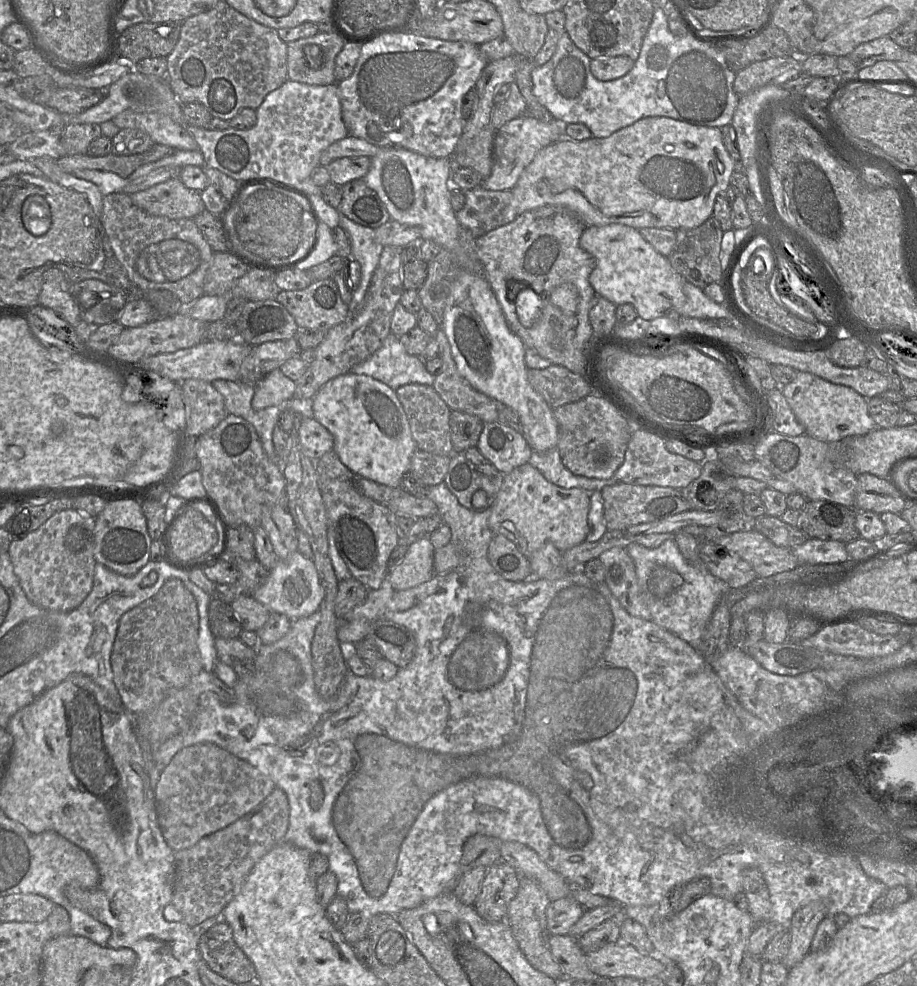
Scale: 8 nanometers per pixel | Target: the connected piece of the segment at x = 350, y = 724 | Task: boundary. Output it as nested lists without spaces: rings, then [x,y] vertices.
[[[445,482],[430,487],[427,497],[432,500],[437,506],[438,512],[442,517],[444,524],[450,527],[452,532],[451,543],[462,550],[462,561],[458,565],[458,567],[456,567],[451,572],[445,575],[438,576],[438,587],[436,592],[427,596],[417,605],[401,612],[386,611],[381,616],[381,619],[391,620],[399,625],[402,625],[413,634],[416,641],[416,651],[412,661],[406,667],[399,669],[394,678],[388,681],[378,680],[376,678],[373,678],[372,676],[357,676],[347,667],[345,678],[340,686],[337,696],[331,700],[325,700],[319,696],[315,689],[314,670],[311,654],[311,644],[315,634],[315,629],[321,620],[320,610],[309,616],[293,620],[289,632],[283,638],[273,644],[261,644],[258,647],[257,654],[254,660],[254,671],[248,677],[238,678],[238,681],[233,688],[235,700],[232,704],[223,704],[219,700],[217,695],[212,691],[203,692],[199,698],[199,709],[195,716],[193,726],[187,732],[173,736],[157,747],[152,747],[153,760],[160,770],[163,770],[170,763],[170,761],[178,751],[187,746],[199,743],[215,744],[227,750],[237,758],[242,759],[257,768],[261,773],[263,773],[273,781],[275,787],[282,789],[287,796],[289,804],[289,826],[283,841],[298,848],[305,849],[312,855],[315,853],[319,853],[327,857],[329,870],[332,871],[337,877],[337,895],[345,900],[349,912],[364,913],[369,919],[374,915],[381,913],[396,916],[402,910],[415,908],[422,904],[424,901],[441,895],[441,891],[451,887],[455,881],[455,878],[459,874],[459,862],[461,859],[463,846],[467,839],[475,835],[476,833],[482,833],[488,836],[496,837],[502,842],[520,842],[535,851],[546,865],[561,874],[566,881],[572,881],[594,895],[606,897],[611,899],[612,901],[617,901],[623,906],[656,906],[661,902],[664,895],[674,886],[685,884],[701,878],[707,878],[710,881],[710,894],[733,902],[735,896],[742,893],[743,873],[747,869],[754,867],[762,873],[764,881],[766,883],[769,892],[769,899],[772,905],[772,909],[769,914],[769,923],[776,925],[776,927],[789,929],[794,913],[801,907],[817,900],[823,901],[825,903],[827,908],[826,916],[831,919],[833,919],[833,917],[837,914],[845,914],[851,919],[859,915],[864,915],[871,912],[874,902],[878,900],[883,894],[885,894],[887,889],[884,884],[870,878],[865,873],[862,866],[855,859],[853,853],[839,851],[827,845],[824,845],[821,842],[815,842],[814,840],[808,839],[799,839],[790,835],[786,835],[779,831],[756,825],[754,821],[736,812],[728,811],[724,807],[724,805],[722,805],[721,792],[719,791],[718,786],[718,780],[720,776],[729,765],[733,764],[735,761],[738,761],[747,753],[760,746],[767,740],[767,738],[769,739],[771,729],[760,718],[747,711],[739,703],[734,694],[724,685],[708,660],[697,649],[692,647],[689,643],[682,640],[675,634],[658,626],[654,622],[630,615],[621,606],[619,601],[612,595],[609,588],[604,582],[595,582],[588,578],[582,571],[568,574],[565,578],[559,580],[545,580],[539,579],[535,576],[534,578],[530,578],[520,582],[506,580],[493,568],[488,558],[489,544],[494,534],[489,527],[491,507],[481,512],[473,512],[465,508],[458,502],[457,498],[449,490]]]

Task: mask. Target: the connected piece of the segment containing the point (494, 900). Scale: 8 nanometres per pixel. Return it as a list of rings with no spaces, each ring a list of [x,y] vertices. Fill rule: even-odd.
[[[500,860],[486,869],[486,874],[474,907],[488,922],[507,919],[510,902],[519,888],[519,872]]]

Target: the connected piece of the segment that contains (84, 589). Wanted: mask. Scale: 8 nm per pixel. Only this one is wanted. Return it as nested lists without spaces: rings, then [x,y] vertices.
[[[67,509],[53,514],[37,530],[11,541],[8,555],[27,598],[35,605],[61,612],[77,608],[93,587],[95,518]]]

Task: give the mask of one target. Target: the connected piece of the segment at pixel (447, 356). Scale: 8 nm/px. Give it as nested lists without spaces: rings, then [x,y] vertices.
[[[439,327],[434,339],[439,345],[443,371],[437,375],[433,388],[451,411],[461,411],[480,418],[484,423],[498,421],[505,404],[476,390],[461,376],[451,354],[451,347],[443,329]]]

